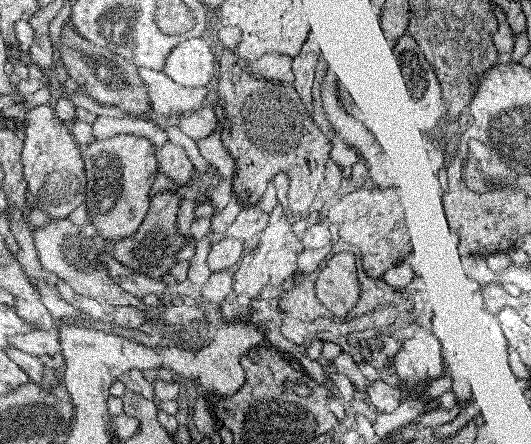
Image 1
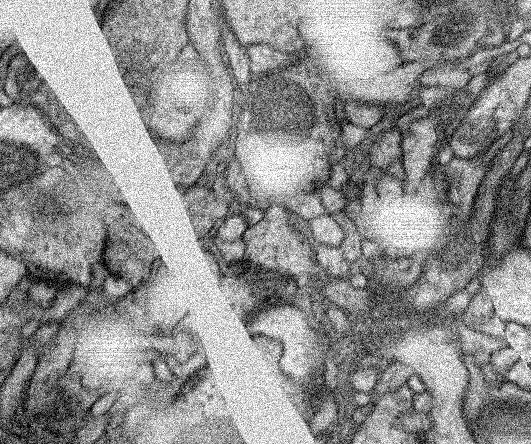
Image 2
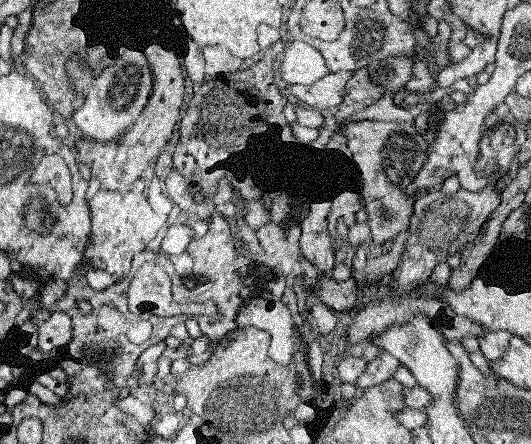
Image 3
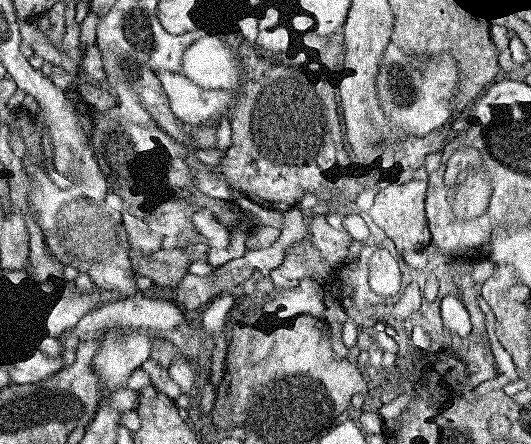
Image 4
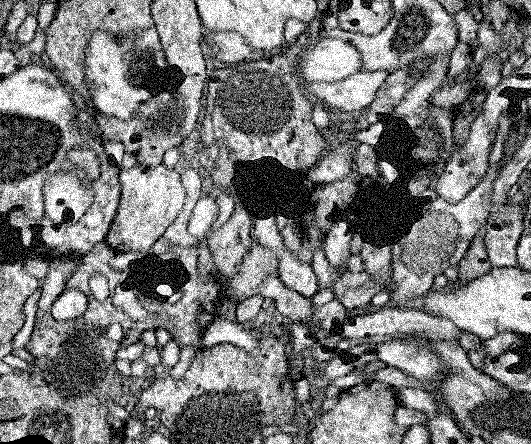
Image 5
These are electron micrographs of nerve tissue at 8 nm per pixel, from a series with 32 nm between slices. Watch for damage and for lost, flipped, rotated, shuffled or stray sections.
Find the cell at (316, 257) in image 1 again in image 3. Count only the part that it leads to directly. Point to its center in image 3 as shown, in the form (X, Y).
(183, 263)

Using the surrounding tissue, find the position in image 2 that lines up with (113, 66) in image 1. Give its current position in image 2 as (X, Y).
(453, 23)

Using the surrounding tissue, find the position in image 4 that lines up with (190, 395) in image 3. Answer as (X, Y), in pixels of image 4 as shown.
(349, 392)

